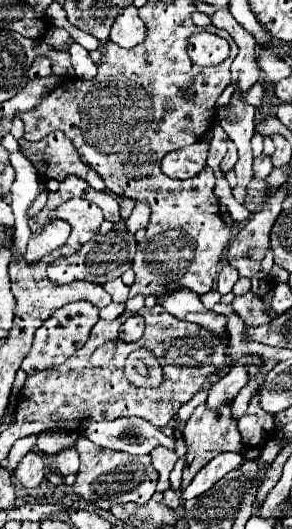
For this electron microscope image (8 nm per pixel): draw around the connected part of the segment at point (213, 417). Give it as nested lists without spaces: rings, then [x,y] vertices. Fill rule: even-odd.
[[[197,406],[183,428],[182,435],[187,447],[187,464],[183,468],[183,480],[181,488],[185,490],[193,476],[217,454],[221,452],[241,452],[241,436],[237,430],[237,422],[231,420],[231,410],[229,406],[219,408],[219,412],[209,412],[203,406]]]

